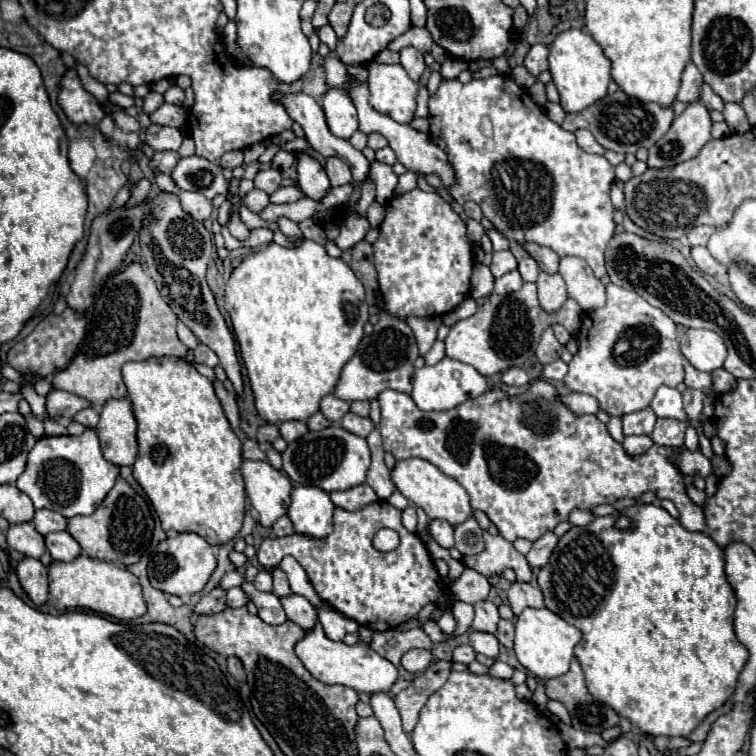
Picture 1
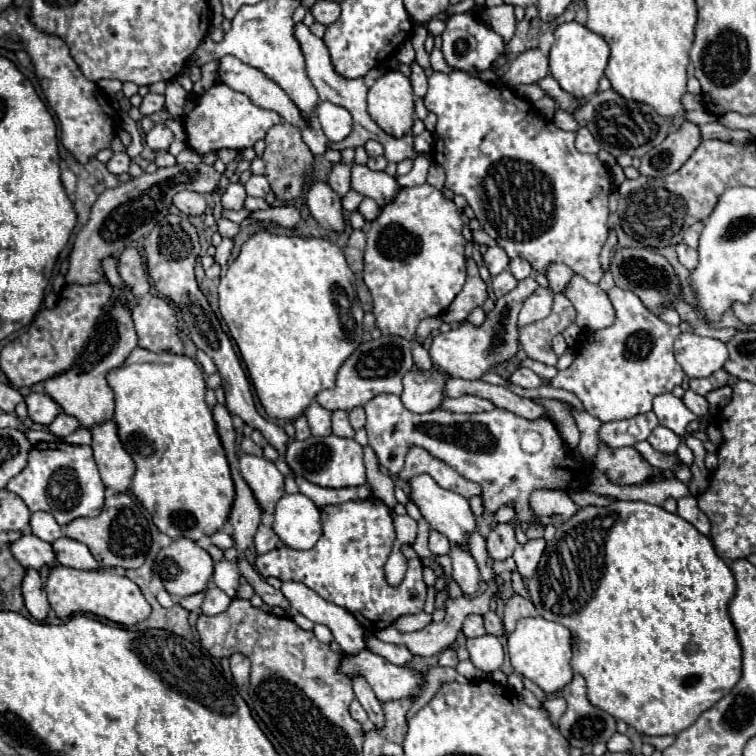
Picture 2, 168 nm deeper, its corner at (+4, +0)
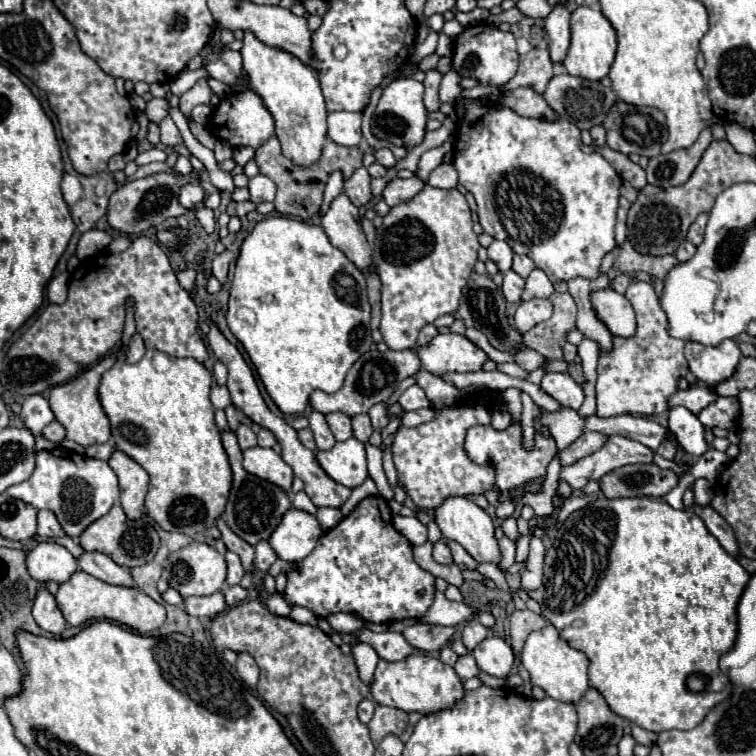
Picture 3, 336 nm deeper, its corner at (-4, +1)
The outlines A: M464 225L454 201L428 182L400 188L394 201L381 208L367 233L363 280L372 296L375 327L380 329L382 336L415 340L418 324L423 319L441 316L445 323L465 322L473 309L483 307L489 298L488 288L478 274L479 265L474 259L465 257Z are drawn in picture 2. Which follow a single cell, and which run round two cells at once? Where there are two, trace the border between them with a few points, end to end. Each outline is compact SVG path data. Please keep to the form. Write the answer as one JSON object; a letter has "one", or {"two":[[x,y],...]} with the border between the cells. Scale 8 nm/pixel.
{"A":{"two":[[467,259],[465,261],[466,276],[463,285],[440,315]]}}

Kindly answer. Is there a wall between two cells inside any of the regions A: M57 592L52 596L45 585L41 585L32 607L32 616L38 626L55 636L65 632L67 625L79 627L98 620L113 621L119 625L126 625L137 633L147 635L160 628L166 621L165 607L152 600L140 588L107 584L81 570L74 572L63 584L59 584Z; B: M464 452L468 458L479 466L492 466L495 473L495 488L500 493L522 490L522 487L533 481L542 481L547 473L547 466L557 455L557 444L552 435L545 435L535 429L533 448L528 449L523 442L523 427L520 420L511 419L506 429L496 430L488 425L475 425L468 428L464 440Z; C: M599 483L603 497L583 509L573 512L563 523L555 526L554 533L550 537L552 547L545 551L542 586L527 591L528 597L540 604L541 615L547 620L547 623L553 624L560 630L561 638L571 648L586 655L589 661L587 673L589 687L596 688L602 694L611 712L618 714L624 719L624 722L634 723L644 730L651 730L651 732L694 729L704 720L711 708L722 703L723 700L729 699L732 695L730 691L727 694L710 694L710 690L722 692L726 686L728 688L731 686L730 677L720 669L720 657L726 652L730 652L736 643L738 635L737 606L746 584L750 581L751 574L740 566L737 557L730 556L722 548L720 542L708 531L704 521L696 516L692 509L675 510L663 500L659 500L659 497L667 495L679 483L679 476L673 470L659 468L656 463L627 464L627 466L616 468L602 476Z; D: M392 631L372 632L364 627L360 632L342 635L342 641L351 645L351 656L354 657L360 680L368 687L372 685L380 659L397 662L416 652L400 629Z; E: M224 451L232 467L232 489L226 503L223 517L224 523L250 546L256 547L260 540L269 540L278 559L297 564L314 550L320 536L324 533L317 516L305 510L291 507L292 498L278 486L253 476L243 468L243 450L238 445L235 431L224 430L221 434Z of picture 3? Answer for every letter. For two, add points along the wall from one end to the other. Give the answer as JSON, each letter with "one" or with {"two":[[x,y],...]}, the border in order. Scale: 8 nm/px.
{"A":{"two":[[55,596],[57,607],[67,624]]},"B":"one","C":{"two":[[603,497],[656,496],[658,498]]},"D":{"two":[[351,645],[357,640],[364,641],[380,658]]},"E":{"two":[[290,506],[279,519],[269,539]]}}

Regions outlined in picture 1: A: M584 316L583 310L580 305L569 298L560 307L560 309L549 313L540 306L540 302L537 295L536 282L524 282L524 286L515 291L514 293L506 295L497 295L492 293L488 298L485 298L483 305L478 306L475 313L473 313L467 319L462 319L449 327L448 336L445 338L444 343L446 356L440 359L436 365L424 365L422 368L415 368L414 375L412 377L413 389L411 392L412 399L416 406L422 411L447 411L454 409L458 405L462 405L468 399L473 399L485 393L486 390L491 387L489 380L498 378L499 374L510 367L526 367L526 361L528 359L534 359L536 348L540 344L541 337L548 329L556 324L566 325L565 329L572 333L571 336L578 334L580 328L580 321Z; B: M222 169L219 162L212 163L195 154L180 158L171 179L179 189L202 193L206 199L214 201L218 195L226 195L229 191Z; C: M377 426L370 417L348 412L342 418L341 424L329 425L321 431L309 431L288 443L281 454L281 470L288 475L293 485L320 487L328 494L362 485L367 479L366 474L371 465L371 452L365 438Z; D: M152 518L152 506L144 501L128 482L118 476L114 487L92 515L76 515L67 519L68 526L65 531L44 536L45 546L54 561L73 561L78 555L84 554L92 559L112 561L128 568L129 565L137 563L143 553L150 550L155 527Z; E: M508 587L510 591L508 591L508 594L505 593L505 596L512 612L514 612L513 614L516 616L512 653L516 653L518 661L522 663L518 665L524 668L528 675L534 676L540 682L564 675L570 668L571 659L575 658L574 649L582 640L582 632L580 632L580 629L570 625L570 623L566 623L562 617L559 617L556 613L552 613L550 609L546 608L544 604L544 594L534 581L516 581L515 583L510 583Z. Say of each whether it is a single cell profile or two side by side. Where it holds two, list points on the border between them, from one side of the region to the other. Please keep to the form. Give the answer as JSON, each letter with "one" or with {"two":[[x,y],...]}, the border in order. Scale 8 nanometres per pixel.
{"A":{"two":[[446,356],[466,362],[489,379]]},"B":"one","C":{"two":[[340,425],[355,434],[365,437]]},"D":{"two":[[67,530],[79,545],[81,553]]},"E":{"two":[[544,606],[526,606],[516,616]]}}

